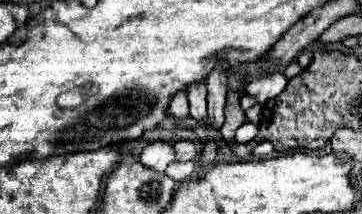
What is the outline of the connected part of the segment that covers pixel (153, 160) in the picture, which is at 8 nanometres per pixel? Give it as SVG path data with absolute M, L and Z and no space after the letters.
M156 140L156 142L150 142L142 154L140 154L140 164L150 168L150 170L158 170L158 172L164 172L166 166L170 162L174 162L174 150L172 150L172 144L170 142L164 142L164 140Z

